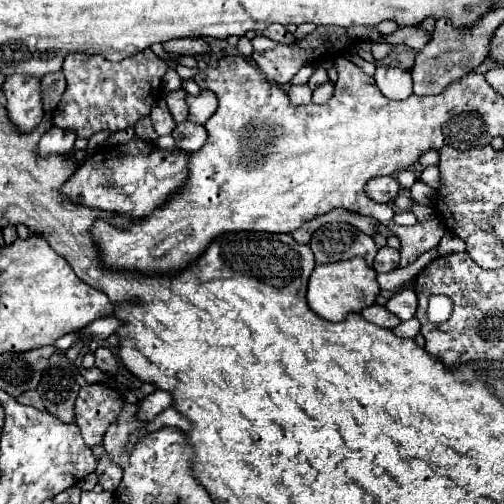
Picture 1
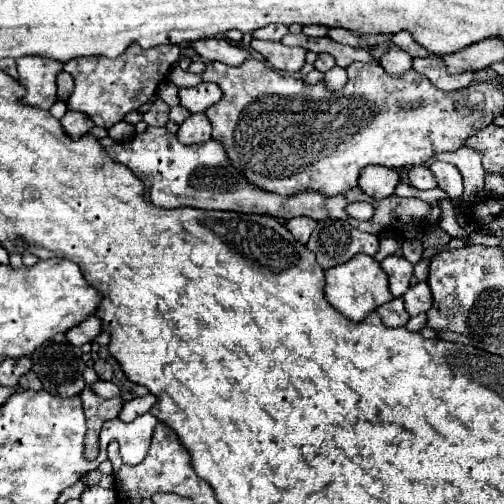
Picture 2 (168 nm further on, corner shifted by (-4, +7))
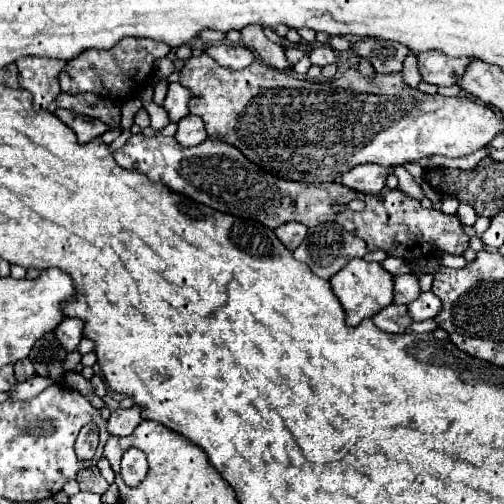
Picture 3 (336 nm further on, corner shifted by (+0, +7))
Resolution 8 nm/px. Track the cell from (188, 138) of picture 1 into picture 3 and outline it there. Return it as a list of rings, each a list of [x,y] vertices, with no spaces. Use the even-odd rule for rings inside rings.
[[[188,114],[178,122],[178,132],[176,132],[176,140],[182,146],[196,146],[200,142],[204,142],[208,138],[204,122],[200,116]]]

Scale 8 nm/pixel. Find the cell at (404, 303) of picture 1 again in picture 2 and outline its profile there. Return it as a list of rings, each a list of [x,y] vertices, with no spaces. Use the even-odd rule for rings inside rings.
[[[418,282],[414,286],[408,288],[408,292],[402,296],[404,298],[404,304],[406,304],[406,310],[410,316],[416,316],[416,314],[422,314],[422,312],[428,312],[434,304],[434,298],[432,298],[432,292],[428,288],[426,282]]]

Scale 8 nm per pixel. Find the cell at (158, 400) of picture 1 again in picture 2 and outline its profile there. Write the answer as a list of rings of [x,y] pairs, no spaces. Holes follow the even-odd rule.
[[[146,394],[142,398],[134,398],[134,400],[126,402],[122,412],[120,412],[120,420],[122,422],[132,422],[134,418],[142,416],[144,412],[148,412],[154,406],[154,402],[156,402],[156,398],[152,394]]]

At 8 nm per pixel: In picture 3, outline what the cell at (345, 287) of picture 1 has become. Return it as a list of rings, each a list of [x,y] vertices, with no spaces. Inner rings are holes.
[[[364,258],[350,260],[340,272],[330,278],[334,296],[346,310],[346,324],[358,326],[364,318],[372,318],[380,308],[392,302],[392,274],[388,274],[378,262],[366,262]]]

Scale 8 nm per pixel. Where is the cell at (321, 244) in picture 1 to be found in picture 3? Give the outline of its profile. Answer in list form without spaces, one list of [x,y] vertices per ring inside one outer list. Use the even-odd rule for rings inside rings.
[[[326,222],[310,228],[304,242],[294,250],[294,258],[306,262],[316,276],[328,280],[352,258],[362,258],[366,252],[368,248],[362,238],[336,222]]]

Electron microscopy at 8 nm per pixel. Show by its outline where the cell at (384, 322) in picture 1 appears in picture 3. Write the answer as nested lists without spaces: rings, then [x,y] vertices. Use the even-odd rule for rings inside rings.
[[[390,304],[382,308],[372,320],[380,330],[392,332],[392,334],[400,334],[412,324],[412,318],[408,316],[406,306],[398,306],[398,304]]]

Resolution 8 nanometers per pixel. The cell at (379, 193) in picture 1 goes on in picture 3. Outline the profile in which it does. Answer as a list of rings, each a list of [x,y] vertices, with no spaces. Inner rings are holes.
[[[360,164],[348,170],[340,182],[362,194],[380,194],[382,188],[386,186],[386,178],[388,178],[386,168],[380,168],[378,164]]]

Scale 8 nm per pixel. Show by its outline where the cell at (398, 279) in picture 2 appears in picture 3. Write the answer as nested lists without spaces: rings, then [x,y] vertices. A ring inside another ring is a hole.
[[[398,274],[394,276],[394,302],[408,304],[420,294],[418,278],[414,274]]]

